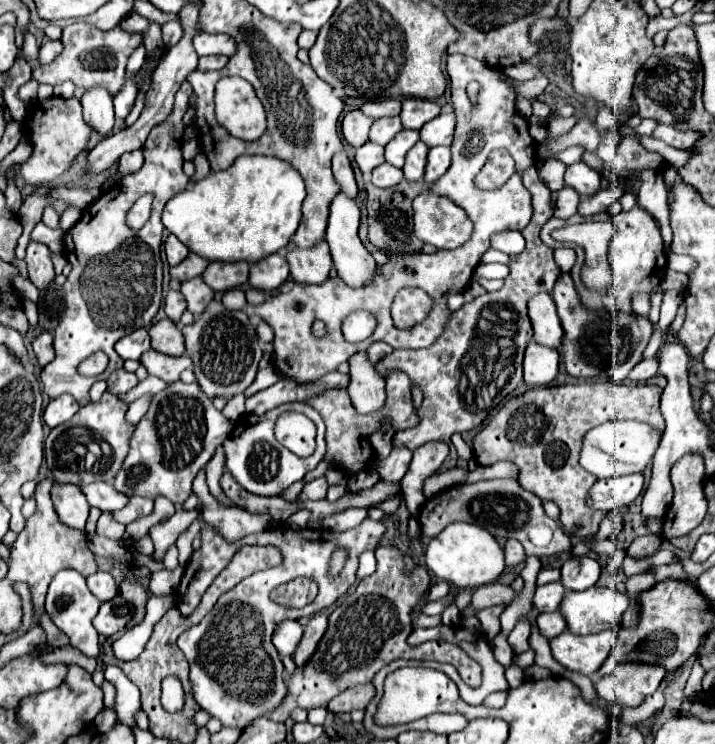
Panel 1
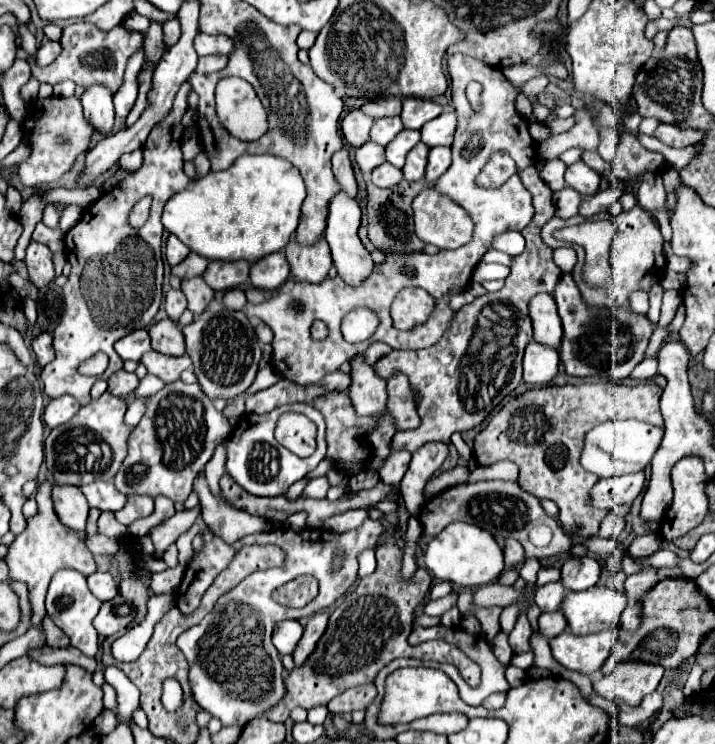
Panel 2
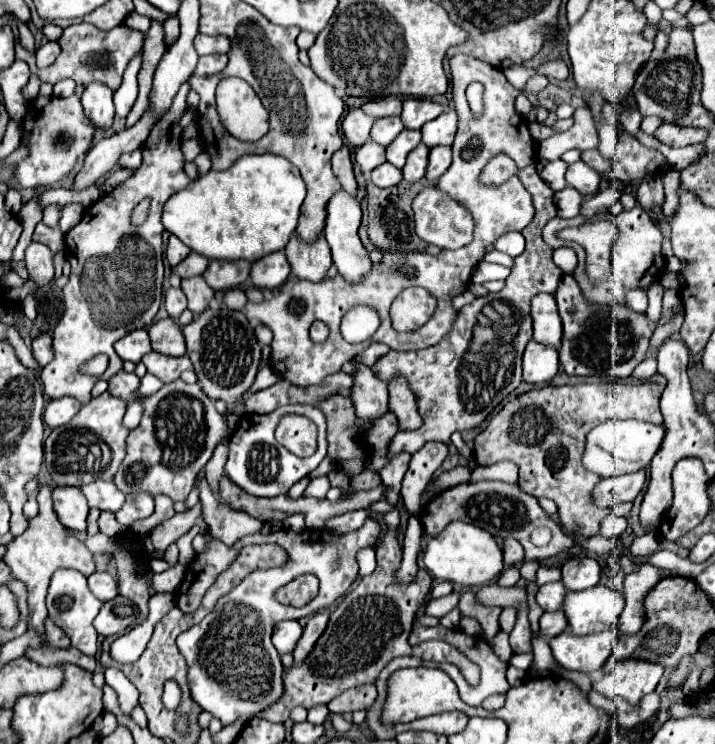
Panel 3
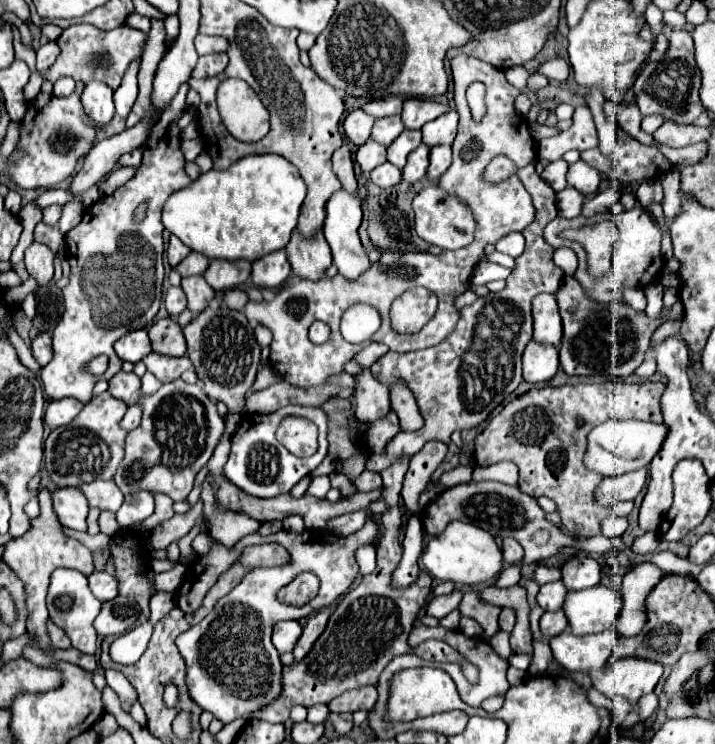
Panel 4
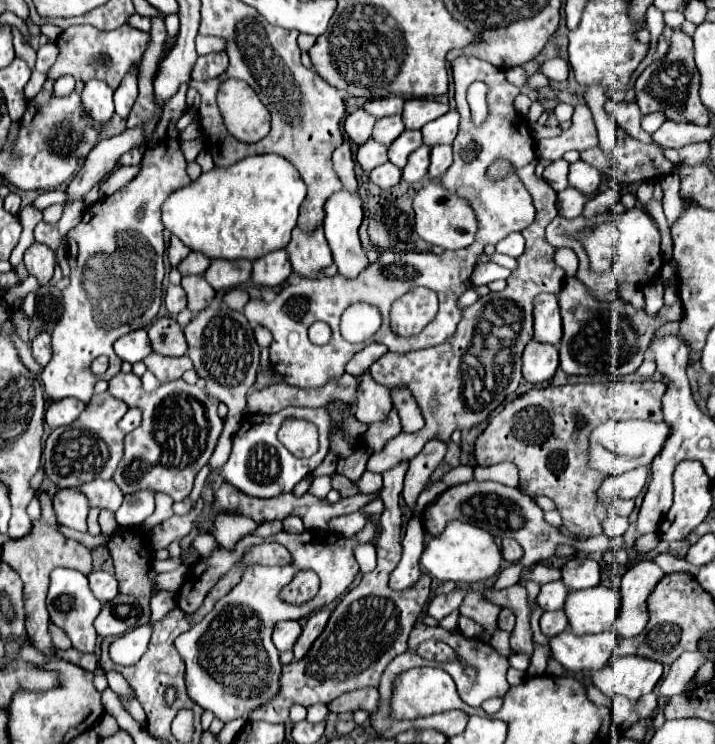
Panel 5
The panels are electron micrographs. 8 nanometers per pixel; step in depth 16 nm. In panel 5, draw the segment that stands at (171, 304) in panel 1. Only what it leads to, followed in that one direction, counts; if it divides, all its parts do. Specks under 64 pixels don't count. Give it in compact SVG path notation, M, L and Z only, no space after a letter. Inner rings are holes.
M168 286L164 304L172 316L178 316L186 308L186 292L182 286Z

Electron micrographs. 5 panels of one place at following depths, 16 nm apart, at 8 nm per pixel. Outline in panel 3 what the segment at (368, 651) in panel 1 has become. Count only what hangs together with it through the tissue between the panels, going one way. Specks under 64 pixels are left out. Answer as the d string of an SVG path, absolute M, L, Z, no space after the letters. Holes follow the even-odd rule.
M398 510L384 514L386 532L382 542L376 546L378 566L370 576L364 576L360 584L344 596L342 604L330 614L330 622L326 632L316 642L312 654L298 666L286 672L284 678L284 696L262 712L262 718L270 722L286 722L290 710L294 706L312 708L318 704L328 704L332 698L340 696L348 688L356 688L362 684L374 684L380 670L398 656L418 656L422 660L434 662L452 662L456 664L470 684L478 684L480 668L470 662L458 648L446 644L443 640L429 640L416 648L408 644L408 634L412 630L412 622L420 604L424 604L426 594L430 592L432 578L426 570L416 574L416 580L404 588L396 584L396 568L400 568L402 548L398 546Z

